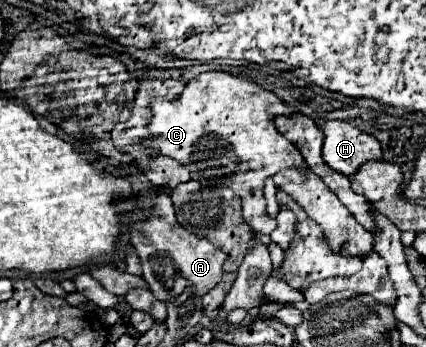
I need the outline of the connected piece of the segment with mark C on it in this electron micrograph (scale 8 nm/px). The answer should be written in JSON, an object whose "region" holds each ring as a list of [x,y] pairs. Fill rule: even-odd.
{"region":[[[203,72],[185,84],[179,100],[153,98],[149,110],[151,120],[147,128],[153,136],[139,144],[163,156],[171,156],[181,164],[195,164],[195,180],[203,184],[223,182],[241,198],[243,218],[257,234],[275,230],[277,222],[271,220],[265,210],[263,180],[281,168],[305,166],[299,150],[273,126],[277,114],[291,114],[283,100],[241,76]]]}

